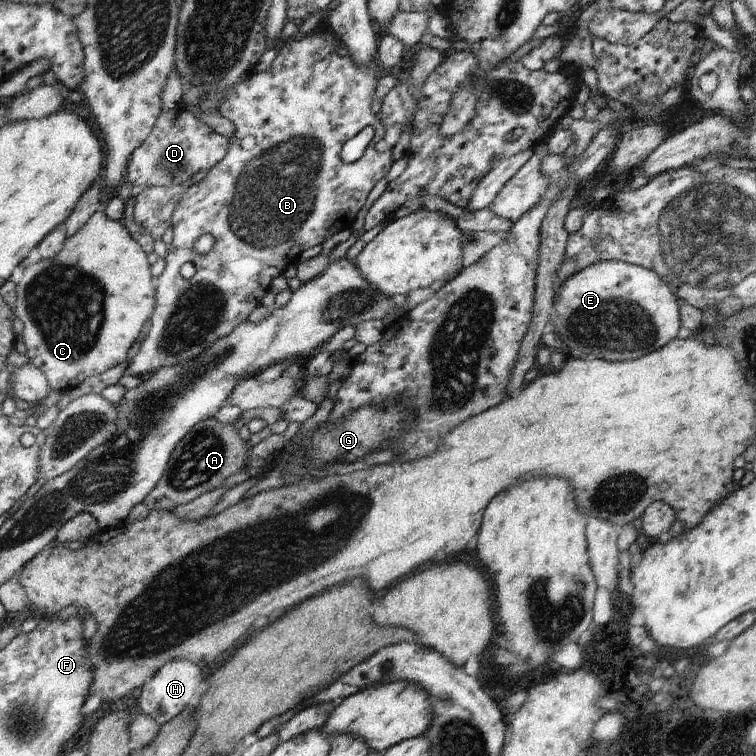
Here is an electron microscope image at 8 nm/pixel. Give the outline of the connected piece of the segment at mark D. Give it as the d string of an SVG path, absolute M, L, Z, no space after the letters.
M180 104L178 108L171 108L171 110L162 108L153 132L130 157L125 178L125 181L130 182L133 188L131 196L125 201L126 210L123 224L137 240L137 243L141 244L145 252L149 254L155 252L155 246L149 230L145 230L141 224L137 224L135 221L137 196L147 188L157 186L173 188L173 186L186 185L191 181L191 176L195 172L209 171L220 164L228 156L230 144L231 139L221 136L213 128L198 120L186 105Z

